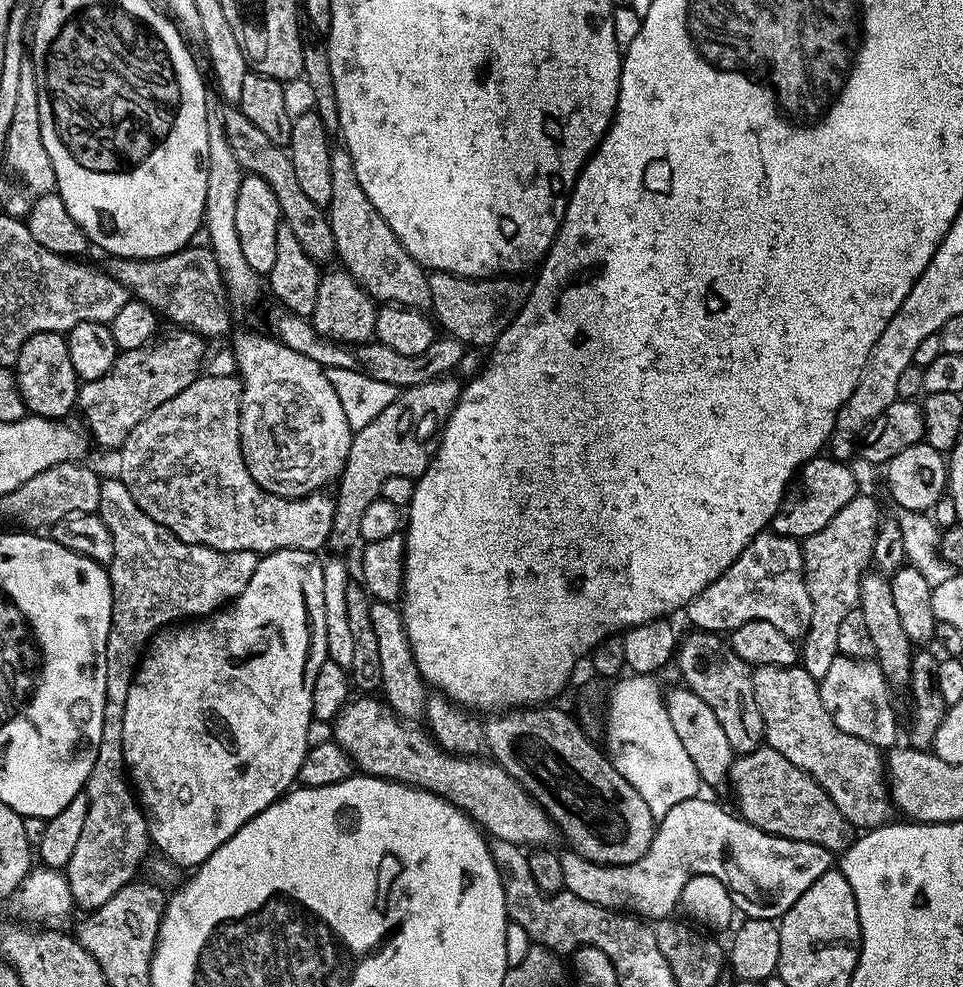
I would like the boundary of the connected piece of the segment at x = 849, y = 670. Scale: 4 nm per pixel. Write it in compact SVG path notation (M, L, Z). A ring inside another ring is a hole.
M837 654L834 662L830 662L830 670L826 670L826 678L818 683L822 706L826 706L826 714L834 718L834 726L838 726L838 730L854 738L862 738L862 742L870 742L881 750L891 749L897 743L896 716L892 713L892 700L888 697L890 685L875 659L855 660Z

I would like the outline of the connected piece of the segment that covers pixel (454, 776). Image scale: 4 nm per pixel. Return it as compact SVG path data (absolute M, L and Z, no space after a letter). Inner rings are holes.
M356 698L349 699L348 703L345 704L344 708L336 715L336 719L334 721L334 739L337 744L342 746L342 750L347 756L352 759L353 765L363 775L365 776L377 776L378 778L382 778L383 780L397 780L399 784L411 784L418 788L424 788L427 792L433 792L434 795L440 796L444 800L449 800L450 803L453 804L456 808L461 808L466 816L472 817L473 820L476 821L477 825L492 840L502 840L504 842L510 842L511 844L519 844L528 850L540 850L545 846L551 845L548 844L552 839L557 839L558 829L555 824L553 824L550 817L548 817L548 813L545 812L544 807L536 801L534 797L532 797L532 793L525 790L521 784L510 773L504 769L504 767L495 760L491 758L485 758L483 755L478 756L457 756L448 751L446 748L440 747L439 744L436 743L435 740L432 739L431 735L423 727L417 726L415 723L401 720L399 716L396 715L395 712L392 711L391 708L388 707L387 703L383 699L377 698L377 700L372 700L376 698L360 698L364 700L356 700Z

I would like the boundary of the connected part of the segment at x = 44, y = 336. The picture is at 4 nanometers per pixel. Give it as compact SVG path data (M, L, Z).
M39 332L26 342L22 342L22 350L18 350L18 358L14 365L18 390L22 394L24 407L29 413L41 416L44 422L60 422L71 408L75 409L80 395L81 381L76 379L76 371L70 363L68 338L62 332Z

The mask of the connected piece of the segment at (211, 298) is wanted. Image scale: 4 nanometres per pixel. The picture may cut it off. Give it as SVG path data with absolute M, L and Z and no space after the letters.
M189 246L153 260L112 258L107 261L106 271L135 299L146 302L146 306L155 309L161 317L169 316L173 325L192 328L205 338L224 336L232 328L233 308L228 288L224 285L224 275L212 249L196 247Z

